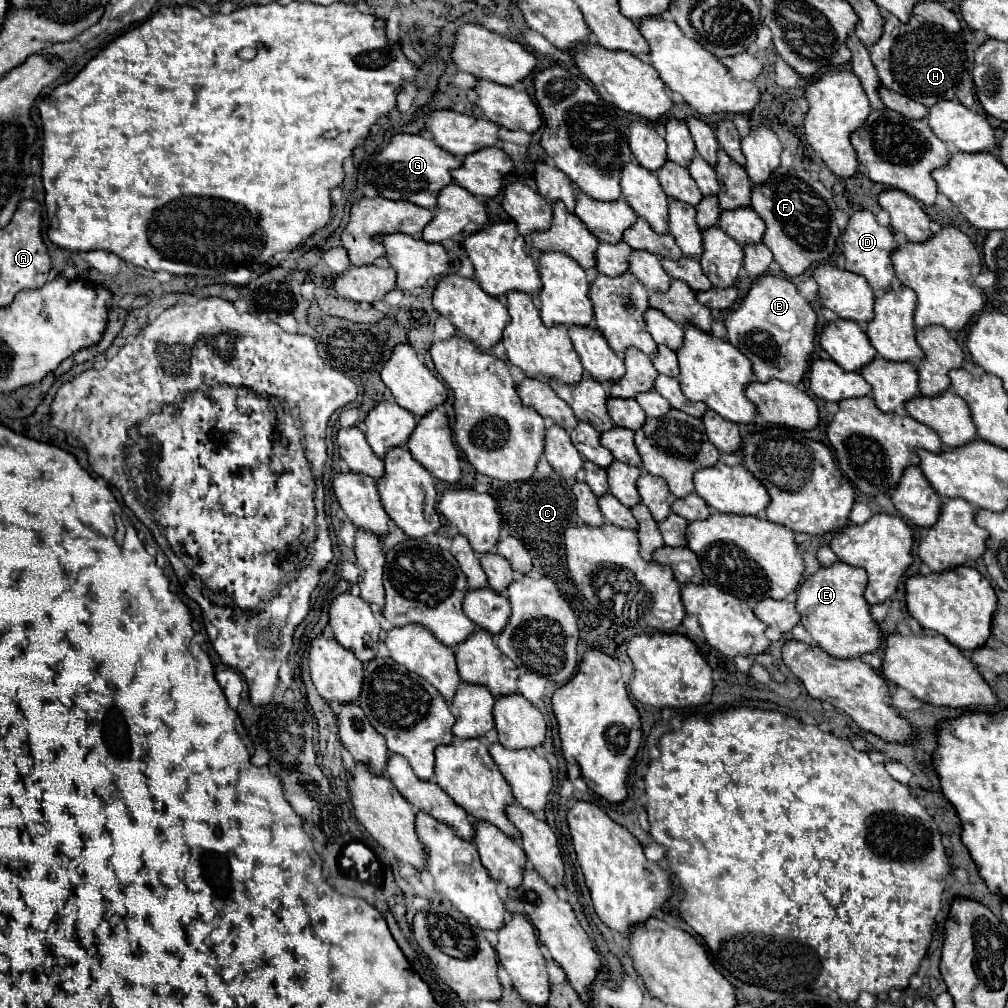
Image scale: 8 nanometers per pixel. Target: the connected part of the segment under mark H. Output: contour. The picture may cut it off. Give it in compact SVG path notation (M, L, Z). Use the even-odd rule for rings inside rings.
M885 14L881 40L877 40L877 44L873 44L869 52L885 88L901 92L927 108L939 100L953 100L955 88L967 72L963 36L923 22L915 16L911 16L909 22L901 22L893 14Z

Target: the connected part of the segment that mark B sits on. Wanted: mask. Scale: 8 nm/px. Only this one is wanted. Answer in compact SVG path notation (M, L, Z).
M773 274L753 280L745 298L725 318L729 342L751 360L757 380L767 382L775 378L787 384L799 384L807 370L809 354L815 348L815 322L817 316L811 304L797 292L795 284Z

